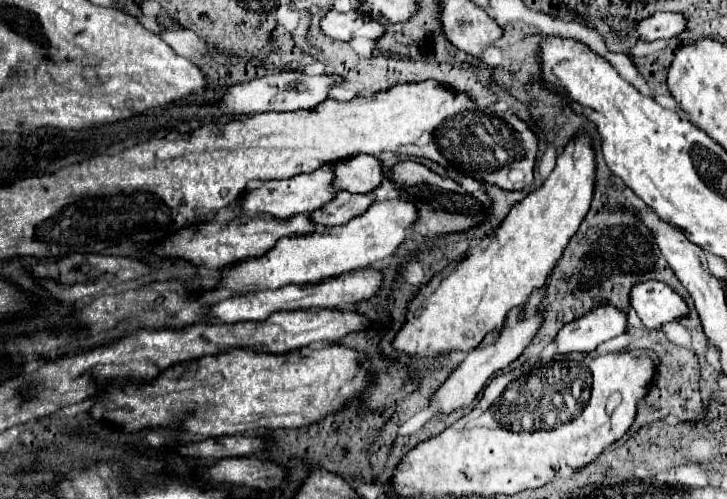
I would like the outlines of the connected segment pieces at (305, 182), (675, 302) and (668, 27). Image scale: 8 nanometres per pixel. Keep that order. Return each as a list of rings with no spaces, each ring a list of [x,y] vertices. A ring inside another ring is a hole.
[[[329,166],[317,168],[309,174],[297,174],[287,180],[269,180],[261,182],[259,188],[247,188],[247,194],[241,198],[241,210],[247,214],[271,214],[277,218],[291,218],[293,214],[311,214],[313,210],[327,204],[333,198],[333,170]]]
[[[657,280],[635,284],[629,290],[629,304],[647,328],[659,328],[663,322],[679,320],[687,314],[683,298]]]
[[[655,12],[653,16],[641,20],[635,30],[637,38],[643,42],[655,42],[655,40],[669,40],[683,32],[685,18],[675,12]]]

